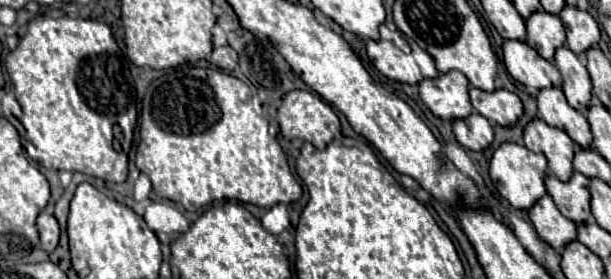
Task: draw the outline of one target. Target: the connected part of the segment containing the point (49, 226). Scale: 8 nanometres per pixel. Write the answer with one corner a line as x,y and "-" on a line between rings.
42,212
38,216
38,232
40,232
40,246
46,250
46,252
52,252
56,246
58,246
58,238
60,238
60,226
56,222
56,218
48,212

